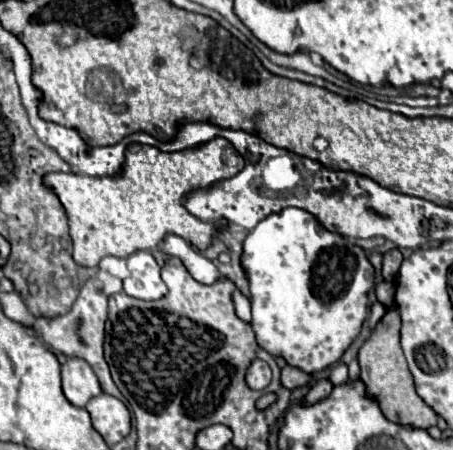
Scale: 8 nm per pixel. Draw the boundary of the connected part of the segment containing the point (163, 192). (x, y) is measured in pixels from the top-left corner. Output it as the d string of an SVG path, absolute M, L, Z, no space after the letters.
M215 138L209 144L203 144L199 148L173 152L173 154L167 154L143 144L131 144L125 152L125 172L119 178L91 178L91 176L79 176L73 172L71 174L55 172L45 176L45 184L55 190L55 194L59 196L61 204L67 210L71 240L75 240L75 248L73 248L75 262L81 266L93 268L107 254L117 258L127 258L131 256L131 252L153 250L159 246L165 234L177 234L183 240L189 240L201 252L207 250L211 246L213 234L219 230L225 230L229 224L227 220L215 220L215 224L207 224L191 216L187 208L183 208L183 196L187 196L187 192L195 192L195 188L211 188L215 180L227 180L239 174L243 166L245 166L243 158L239 156L239 152L235 152L235 148L231 148L231 144L227 144L225 138Z

